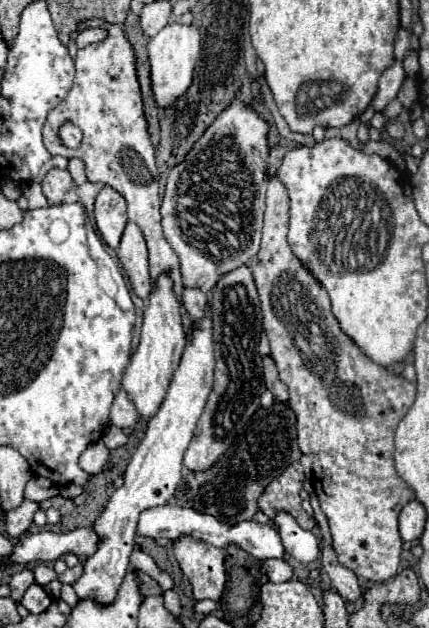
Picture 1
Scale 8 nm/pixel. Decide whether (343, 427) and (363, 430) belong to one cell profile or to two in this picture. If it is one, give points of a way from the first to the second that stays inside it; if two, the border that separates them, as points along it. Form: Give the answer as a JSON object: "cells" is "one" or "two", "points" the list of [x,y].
{"cells":"one","points":[[353,430]]}

